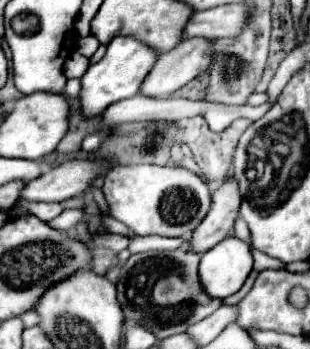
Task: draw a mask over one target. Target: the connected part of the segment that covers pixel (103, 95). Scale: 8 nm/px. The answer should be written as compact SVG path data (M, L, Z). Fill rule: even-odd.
M118 36L108 44L108 50L104 58L88 68L88 72L82 78L82 92L80 92L80 104L82 112L86 116L96 116L106 110L112 102L118 102L122 98L136 96L140 90L140 84L148 76L150 68L156 64L160 52L154 48L146 48L144 42L136 40L134 36Z

